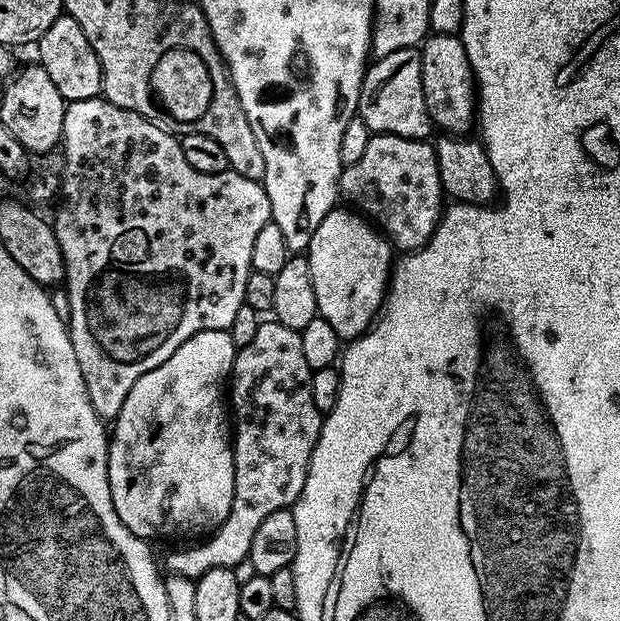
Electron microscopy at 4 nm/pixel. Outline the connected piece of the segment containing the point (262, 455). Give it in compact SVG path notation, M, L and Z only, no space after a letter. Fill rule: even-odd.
M274 318L265 319L258 326L253 340L238 349L230 377L230 408L234 413L234 502L230 506L226 522L222 522L214 534L201 539L204 540L201 544L196 544L185 552L170 553L164 564L162 560L165 573L185 576L195 581L202 574L206 574L206 570L235 569L236 564L243 565L250 554L254 533L258 526L262 526L264 519L269 514L274 514L274 510L291 509L295 505L306 486L310 458L320 437L322 423L322 413L318 406L314 406L314 394L310 394L313 371L302 351L299 331L290 326L282 326Z

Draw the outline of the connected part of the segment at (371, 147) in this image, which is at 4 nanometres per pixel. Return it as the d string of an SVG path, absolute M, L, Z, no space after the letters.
M373 134L370 142L366 142L366 150L362 153L362 158L358 158L358 162L347 165L341 171L339 195L343 199L345 196L353 204L349 204L353 209L363 213L387 237L393 249L404 254L415 252L431 240L446 204L446 193L438 174L435 147L428 140L379 134Z

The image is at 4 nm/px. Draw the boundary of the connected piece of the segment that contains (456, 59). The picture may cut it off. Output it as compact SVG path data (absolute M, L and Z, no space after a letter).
M429 35L419 49L422 90L433 125L444 134L464 134L478 116L478 93L472 67L459 35Z

